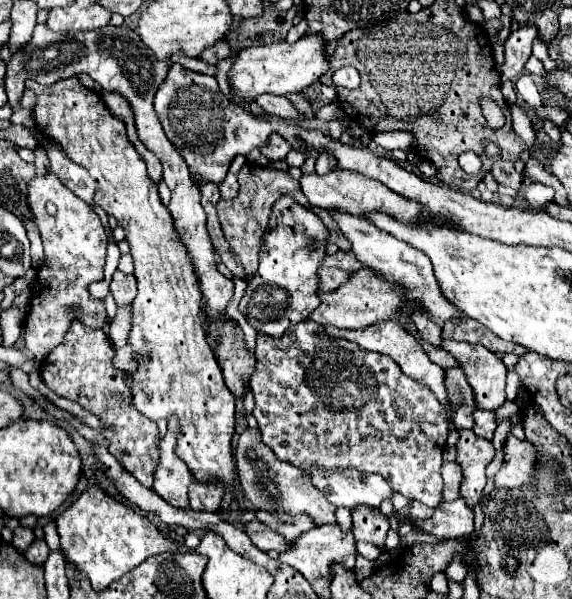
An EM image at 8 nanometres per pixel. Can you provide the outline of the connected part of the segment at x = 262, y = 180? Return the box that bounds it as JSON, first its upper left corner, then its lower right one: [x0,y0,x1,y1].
[218,166,310,278]

